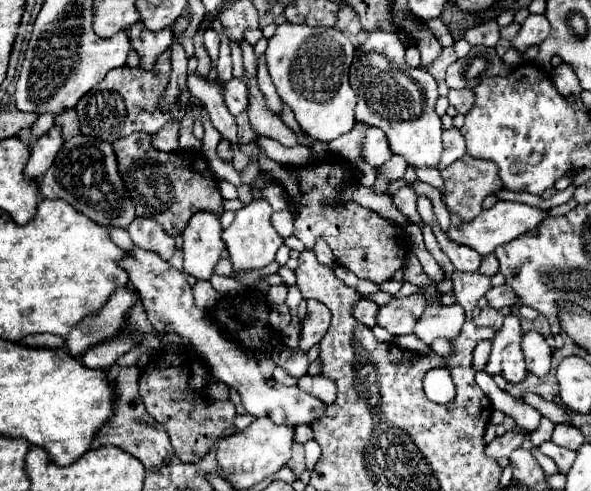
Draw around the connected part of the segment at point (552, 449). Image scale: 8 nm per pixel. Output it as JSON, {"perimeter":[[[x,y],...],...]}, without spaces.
{"perimeter":[[[543,443],[541,447],[541,453],[545,453],[547,457],[551,457],[555,463],[557,463],[557,467],[559,467],[559,473],[563,473],[563,475],[567,475],[567,471],[571,469],[571,465],[573,465],[573,461],[575,461],[575,451],[567,451],[565,447],[559,447],[559,445],[555,445],[555,443]]]}

